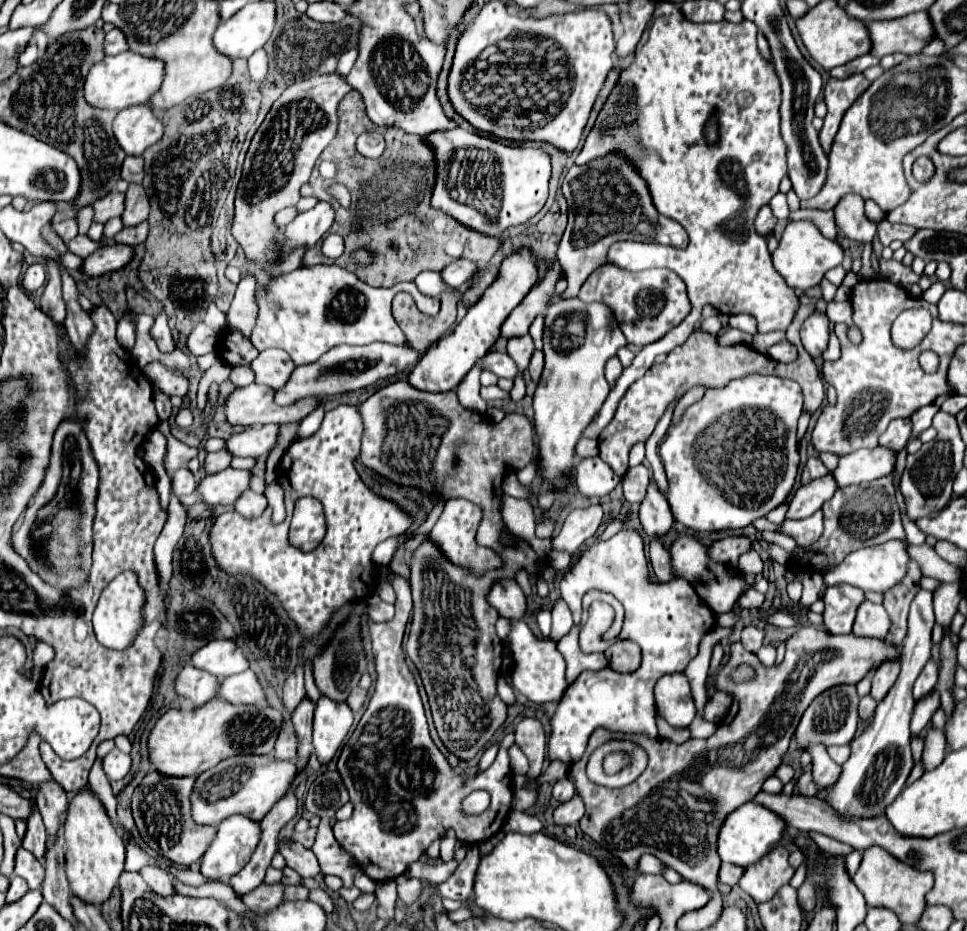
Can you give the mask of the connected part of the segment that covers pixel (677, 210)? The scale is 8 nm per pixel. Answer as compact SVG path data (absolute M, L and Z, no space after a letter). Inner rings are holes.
M657 1L657 3L655 3L655 11L653 11L653 17L651 17L651 23L649 23L649 25L645 27L645 31L643 31L643 37L641 37L641 41L639 41L639 45L637 45L637 51L635 51L635 59L633 59L633 63L627 67L627 71L621 73L619 83L615 85L615 89L611 91L611 97L609 97L607 103L603 105L601 115L599 115L595 127L591 129L591 133L589 133L589 137L587 137L587 141L585 141L585 145L583 145L583 149L581 149L581 153L579 153L579 157L577 157L575 163L577 163L577 165L585 165L585 161L589 161L589 159L597 159L597 157L601 157L601 155L607 155L607 153L613 151L613 149L621 149L621 153L625 151L625 155L629 155L629 159L633 159L633 161L637 163L637 167L641 167L641 175L645 175L645 179L647 179L647 183L649 183L649 189L651 189L651 195L653 195L653 201L655 201L657 211L661 211L661 215L665 215L665 217L669 217L669 219L675 219L677 223L683 225L683 229L689 233L689 247L687 247L687 249L671 249L671 247L665 247L665 245L651 245L651 243L615 243L615 245L609 249L609 261L611 261L613 265L619 265L619 267L625 267L625 269L631 269L631 271L641 271L641 269L649 269L649 267L663 267L663 265L667 265L671 271L675 271L675 273L687 283L689 299L693 299L693 311L687 315L687 319L685 319L679 327L675 327L673 331L669 331L663 339L659 339L659 341L655 341L655 343L651 343L651 345L645 345L645 347L637 353L637 357L635 357L635 361L631 363L631 367L629 367L629 369L623 369L623 375L617 379L615 389L611 391L611 395L609 395L607 401L603 403L601 411L595 415L593 423L585 429L581 436L581 439L597 441L597 449L599 449L599 433L601 433L603 427L611 421L611 417L613 417L613 413L615 413L615 409L617 409L617 403L619 403L619 399L623 397L623 391L625 391L631 383L635 383L639 377L645 375L645 371L653 365L653 359L655 359L657 355L669 353L669 351L673 351L673 347L677 347L677 345L681 345L681 343L687 341L687 337L691 335L691 331L693 331L693 327L697 325L697 321L701 321L701 309L703 309L705 305L715 307L715 309L717 309L719 313L723 313L723 315L747 313L747 315L755 317L755 319L757 319L759 333L787 331L787 327L791 325L791 321L793 321L793 317L795 317L795 313L797 313L797 309L799 309L799 305L801 305L801 303L799 303L799 297L797 297L797 293L795 293L793 289L787 287L785 279L775 271L775 267L773 267L773 263L771 263L771 253L769 253L769 249L767 249L767 235L759 235L759 233L753 229L755 217L757 217L759 209L761 209L763 205L767 205L767 203L773 199L773 195L777 195L779 183L781 183L781 179L787 175L787 167L785 167L785 143L783 143L783 139L781 139L781 135L779 135L779 103L781 103L781 89L779 89L779 83L777 83L777 75L775 75L775 71L771 69L771 65L767 65L767 63L761 59L761 55L759 55L759 51L757 51L757 25L755 25L755 23L749 23L749 21L743 21L741 25L733 25L733 23L729 23L729 21L725 21L725 25L693 23L693 21L687 21L687 17L683 15L683 11L681 11L681 7L679 7L677 3L671 3L671 1ZM713 111L717 113L717 121L719 121L719 127L721 127L721 139L719 139L717 145L709 147L709 145L705 145L705 139L703 139L703 125L705 125L705 121L709 119L709 115L711 115Z

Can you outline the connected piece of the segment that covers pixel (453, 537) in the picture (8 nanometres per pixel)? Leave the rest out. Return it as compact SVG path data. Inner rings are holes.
M455 499L455 501L447 501L443 507L443 513L437 521L437 533L431 533L431 539L441 547L441 551L457 565L469 567L473 573L485 573L485 569L495 569L501 567L501 559L491 553L489 548L481 547L476 544L475 535L477 525L481 519L481 509L475 507L469 501L463 499Z

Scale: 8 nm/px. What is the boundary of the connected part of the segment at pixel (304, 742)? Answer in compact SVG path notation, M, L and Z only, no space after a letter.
M303 697L301 703L293 709L291 719L293 719L293 727L295 733L299 737L299 755L295 759L297 771L303 769L303 765L307 763L313 745L311 745L311 725L313 725L313 711L315 711L315 703L309 697Z

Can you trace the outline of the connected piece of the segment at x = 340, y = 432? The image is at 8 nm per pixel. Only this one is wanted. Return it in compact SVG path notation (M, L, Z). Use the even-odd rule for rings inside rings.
M339 405L333 411L327 411L321 429L313 437L293 443L281 459L279 483L285 491L287 519L275 525L271 521L271 509L259 519L245 519L235 511L229 511L217 517L211 531L211 547L217 565L227 573L247 573L261 581L279 597L305 637L317 635L329 621L333 609L357 599L359 593L355 593L353 583L359 577L359 565L363 571L369 567L373 573L373 549L387 537L399 535L411 525L411 519L403 511L393 503L375 497L359 479L353 463L361 453L361 435L363 419L359 407ZM301 497L319 497L327 521L325 539L309 555L293 549L287 541L291 513Z

